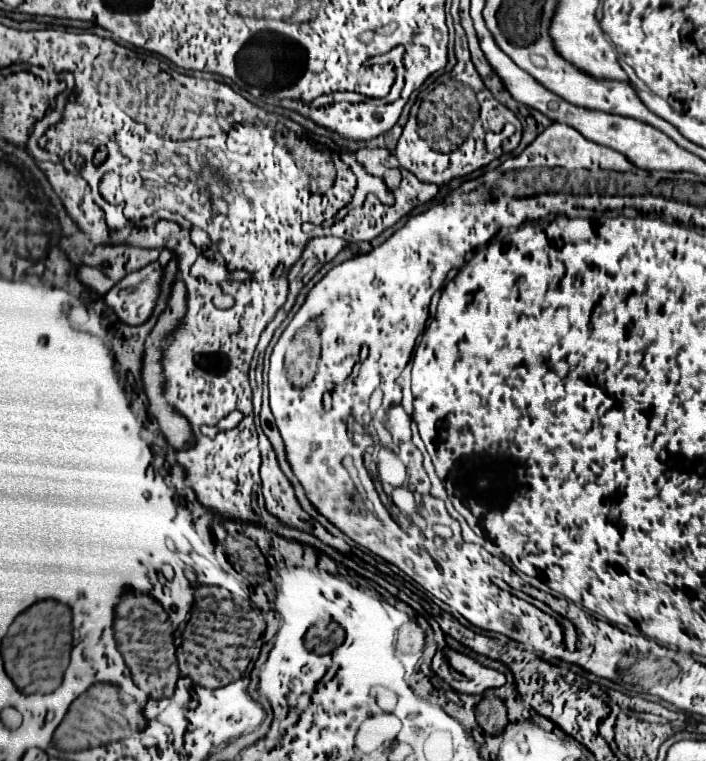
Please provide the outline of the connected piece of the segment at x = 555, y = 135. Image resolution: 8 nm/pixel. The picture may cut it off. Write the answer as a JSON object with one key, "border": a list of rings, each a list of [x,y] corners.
{"border":[[[550,124],[542,134],[536,136],[536,140],[532,144],[528,144],[522,154],[506,160],[498,172],[508,170],[508,168],[532,168],[532,166],[546,166],[549,168],[562,167],[567,170],[572,170],[574,167],[588,168],[588,170],[624,170],[626,166],[630,166],[632,162],[626,156],[620,156],[620,152],[616,150],[606,150],[604,146],[586,140],[582,134],[574,134],[574,130],[566,124]]]}

